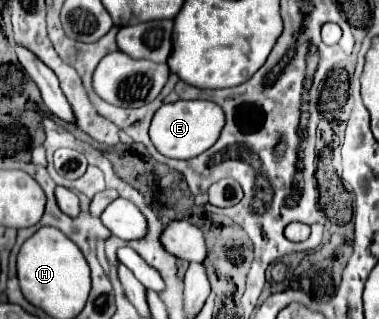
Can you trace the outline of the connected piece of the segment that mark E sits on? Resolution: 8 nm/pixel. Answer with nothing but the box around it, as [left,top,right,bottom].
[149,99,225,159]

